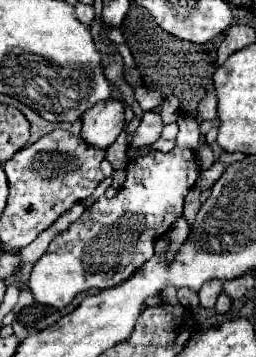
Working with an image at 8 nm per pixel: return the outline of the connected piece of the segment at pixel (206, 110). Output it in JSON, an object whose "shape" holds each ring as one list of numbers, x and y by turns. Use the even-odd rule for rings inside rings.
{"shape":[[207,92,207,96,199,102,199,110,197,110,203,120,213,120,217,116,217,96,215,92]]}

